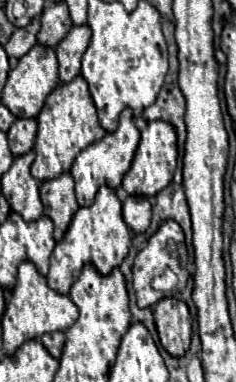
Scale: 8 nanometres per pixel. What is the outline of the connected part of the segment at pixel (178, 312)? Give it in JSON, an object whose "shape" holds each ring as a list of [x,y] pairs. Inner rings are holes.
{"shape":[[[165,297],[153,307],[153,315],[163,349],[173,357],[183,357],[191,341],[189,307],[175,297]]]}

